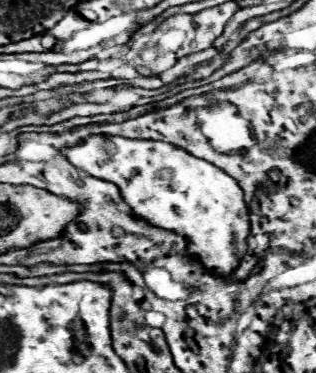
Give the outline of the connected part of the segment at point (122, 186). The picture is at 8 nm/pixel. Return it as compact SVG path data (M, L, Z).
M89 136L85 142L65 148L65 156L91 176L115 182L135 218L187 238L185 254L195 256L211 274L229 278L245 256L249 210L243 202L243 190L217 166L165 142L121 136Z

